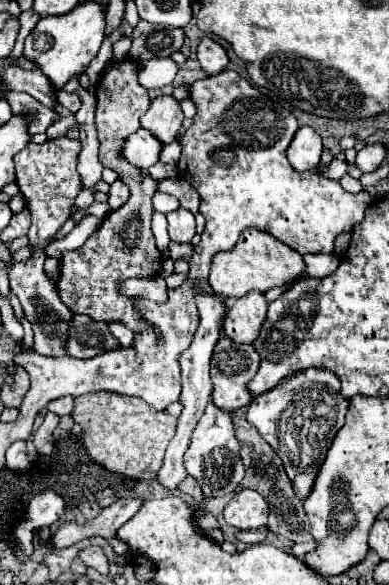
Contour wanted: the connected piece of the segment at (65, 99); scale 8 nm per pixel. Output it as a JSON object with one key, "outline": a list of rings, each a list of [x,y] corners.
{"outline":[[[62,91],[62,93],[58,95],[58,103],[60,103],[62,107],[68,107],[70,111],[78,111],[78,109],[80,109],[80,99],[78,99],[76,93],[66,93],[66,91]]]}

